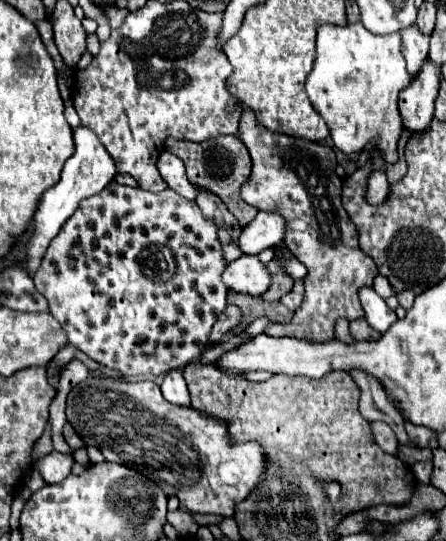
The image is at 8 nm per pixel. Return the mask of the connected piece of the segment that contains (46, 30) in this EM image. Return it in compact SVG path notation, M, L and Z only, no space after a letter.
M48 19L36 21L36 27L38 27L38 31L40 31L40 37L42 37L42 41L44 41L48 53L50 53L52 57L58 57L58 49L56 49L56 45L54 45L54 35L52 35L52 25L50 25L50 21L48 21Z

